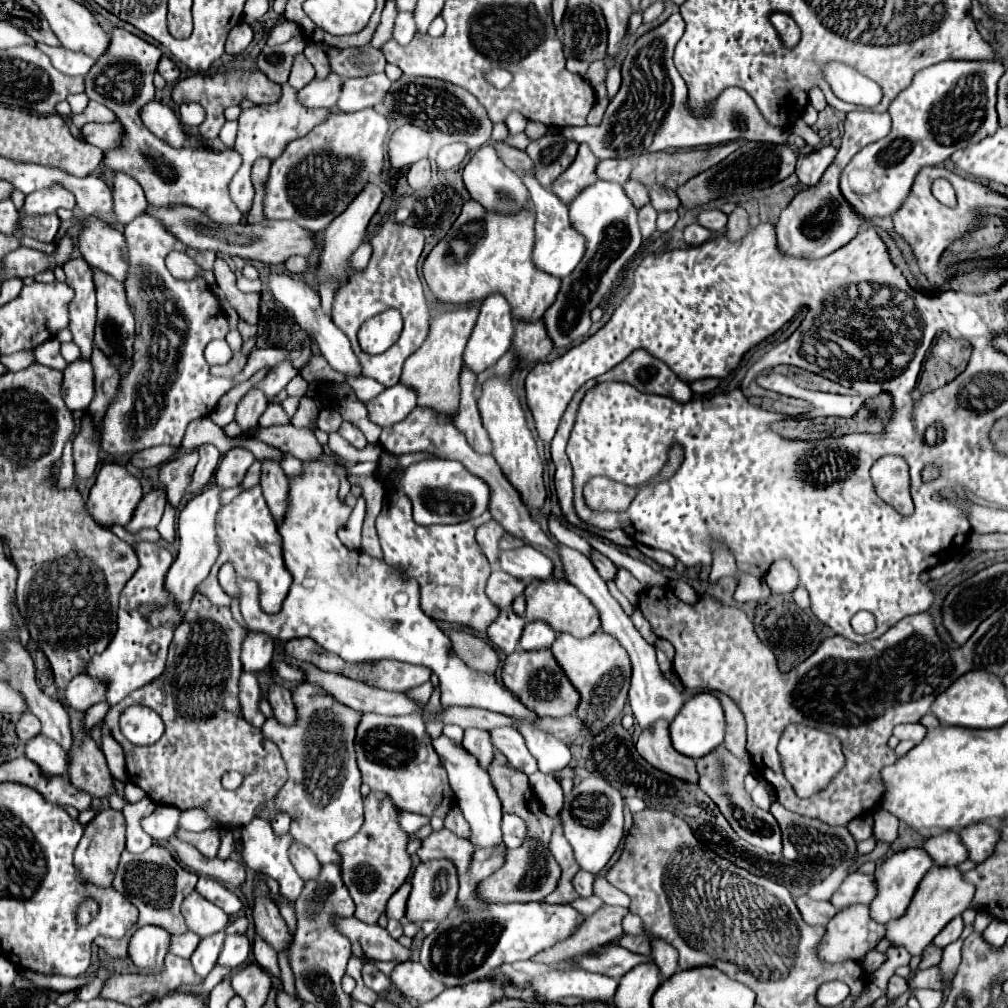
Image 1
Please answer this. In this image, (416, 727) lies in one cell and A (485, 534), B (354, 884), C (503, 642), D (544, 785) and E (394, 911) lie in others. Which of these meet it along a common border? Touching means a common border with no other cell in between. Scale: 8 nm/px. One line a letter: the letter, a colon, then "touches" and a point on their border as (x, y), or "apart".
A: apart
B: touches (386, 796)
C: apart
D: apart
E: apart

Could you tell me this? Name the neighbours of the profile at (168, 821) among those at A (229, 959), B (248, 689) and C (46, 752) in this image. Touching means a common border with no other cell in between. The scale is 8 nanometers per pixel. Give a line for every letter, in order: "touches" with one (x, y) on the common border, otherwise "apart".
A: apart
B: apart
C: apart

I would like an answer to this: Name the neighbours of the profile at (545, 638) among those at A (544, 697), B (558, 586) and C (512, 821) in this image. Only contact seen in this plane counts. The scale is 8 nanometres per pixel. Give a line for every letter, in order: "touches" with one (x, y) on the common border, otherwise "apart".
A: touches (534, 650)
B: touches (546, 622)
C: apart

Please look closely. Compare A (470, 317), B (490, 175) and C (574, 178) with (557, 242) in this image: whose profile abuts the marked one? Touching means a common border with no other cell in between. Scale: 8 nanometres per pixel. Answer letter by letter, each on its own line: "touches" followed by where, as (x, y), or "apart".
A: apart
B: touches (526, 188)
C: touches (558, 196)

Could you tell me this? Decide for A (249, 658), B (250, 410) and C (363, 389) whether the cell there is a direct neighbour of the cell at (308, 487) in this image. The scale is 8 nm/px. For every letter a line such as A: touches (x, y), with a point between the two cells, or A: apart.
A: touches (265, 633)
B: apart
C: apart

